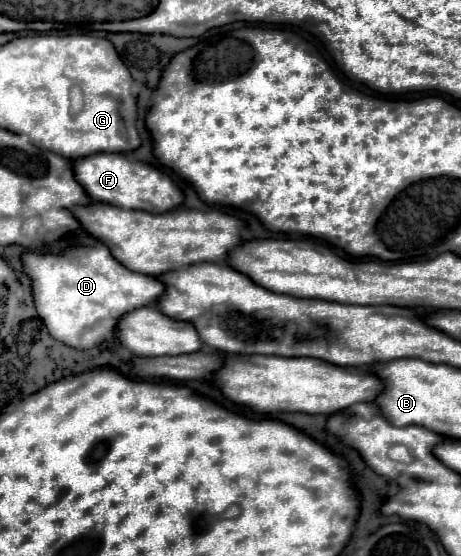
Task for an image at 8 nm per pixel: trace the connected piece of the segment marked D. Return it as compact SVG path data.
M105 245L75 247L65 253L27 253L23 255L23 265L33 281L33 297L39 317L47 325L51 337L73 349L91 349L101 345L105 337L115 335L113 329L117 329L117 317L121 317L121 313L129 313L129 309L139 309L141 305L157 305L157 297L161 297L161 281L125 269L125 265L121 265Z

